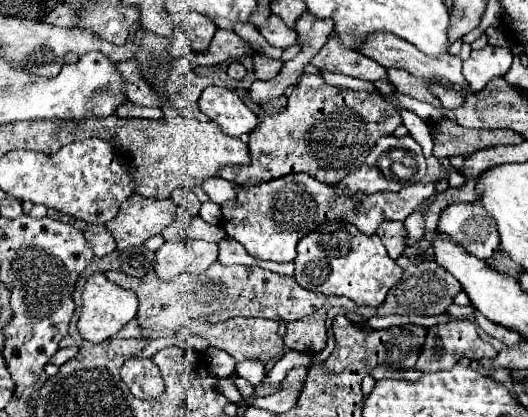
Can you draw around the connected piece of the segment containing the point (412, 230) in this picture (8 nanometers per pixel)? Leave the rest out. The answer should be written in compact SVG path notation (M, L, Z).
M423 203L421 207L417 207L417 209L409 215L409 219L405 219L407 245L411 245L411 241L417 241L417 239L421 239L421 237L425 235L425 231L423 231L423 217L421 217L421 209L423 209L425 205L427 205L427 203Z

